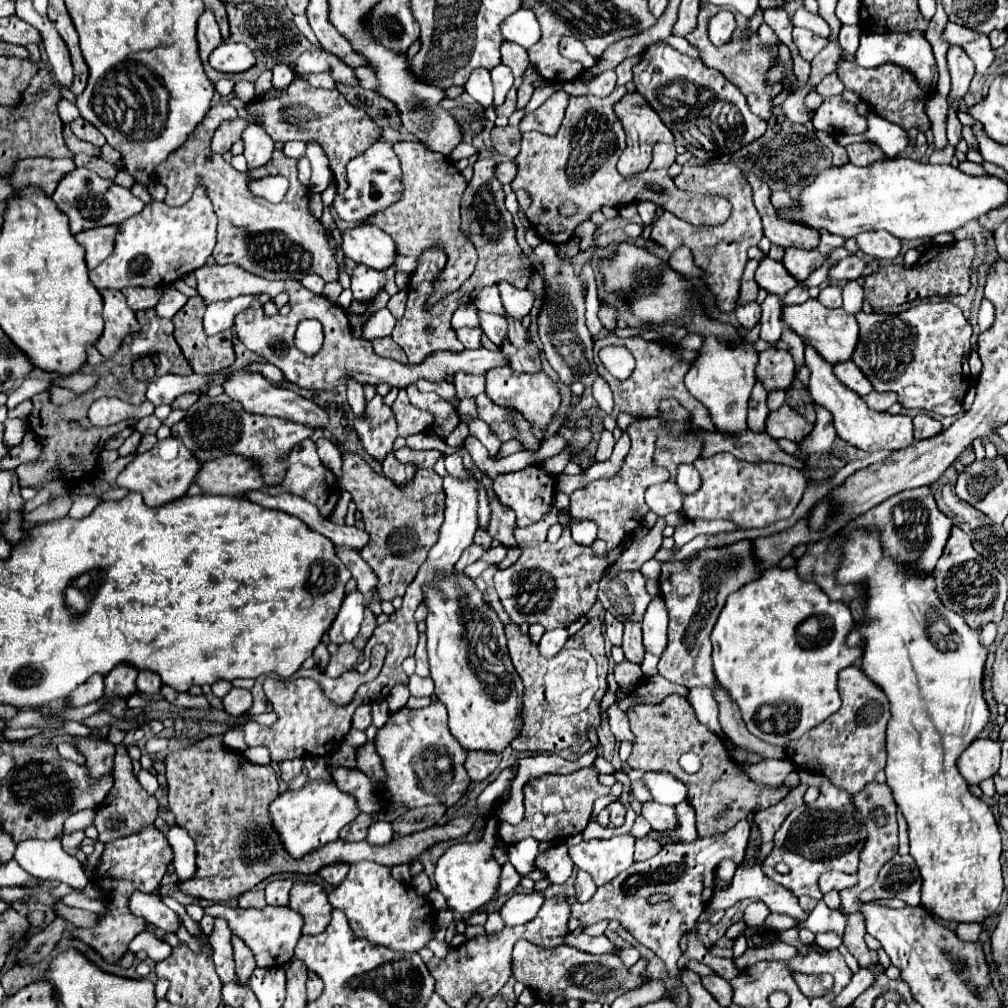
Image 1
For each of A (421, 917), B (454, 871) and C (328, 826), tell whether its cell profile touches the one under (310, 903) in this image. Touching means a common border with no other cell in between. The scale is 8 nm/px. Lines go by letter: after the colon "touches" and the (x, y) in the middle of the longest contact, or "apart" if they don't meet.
A: touches (330, 902)
B: apart
C: apart

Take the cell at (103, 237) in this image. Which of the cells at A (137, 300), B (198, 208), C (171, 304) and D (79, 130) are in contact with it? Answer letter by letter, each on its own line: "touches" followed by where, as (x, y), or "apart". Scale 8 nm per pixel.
A: apart
B: touches (110, 252)
C: apart
D: apart

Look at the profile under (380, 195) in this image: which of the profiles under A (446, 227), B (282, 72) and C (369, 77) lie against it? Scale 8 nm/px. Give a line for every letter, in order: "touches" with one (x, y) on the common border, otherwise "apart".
A: touches (401, 182)
B: apart
C: apart

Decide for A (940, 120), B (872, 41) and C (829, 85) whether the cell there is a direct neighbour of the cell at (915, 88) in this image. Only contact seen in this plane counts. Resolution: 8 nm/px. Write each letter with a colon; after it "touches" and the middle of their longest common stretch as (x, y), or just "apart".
A: touches (926, 112)
B: touches (901, 66)
C: touches (840, 80)

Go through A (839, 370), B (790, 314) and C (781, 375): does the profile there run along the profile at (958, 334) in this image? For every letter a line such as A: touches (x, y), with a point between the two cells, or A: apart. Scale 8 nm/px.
A: touches (863, 373)
B: touches (857, 337)
C: apart

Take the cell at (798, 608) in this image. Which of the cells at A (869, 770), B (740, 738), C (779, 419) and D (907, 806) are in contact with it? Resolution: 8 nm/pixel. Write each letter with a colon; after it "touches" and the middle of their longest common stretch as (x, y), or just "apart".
A: touches (833, 713)
B: touches (741, 717)
C: apart
D: touches (855, 644)

